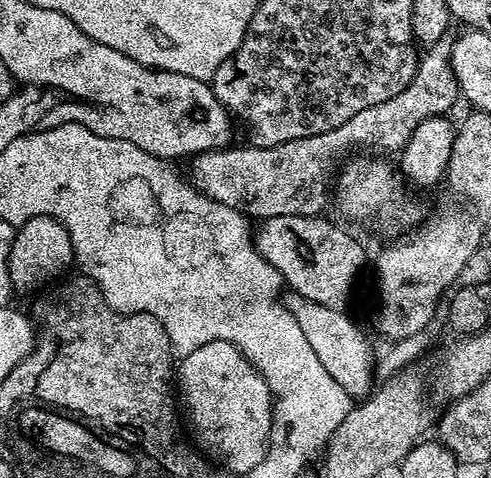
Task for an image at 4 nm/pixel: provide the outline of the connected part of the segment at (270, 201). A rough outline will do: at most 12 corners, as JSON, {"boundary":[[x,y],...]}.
{"boundary":[[447,37],[389,101],[272,147],[190,160],[202,195],[255,221],[323,215],[350,147],[402,152],[461,94]]}

